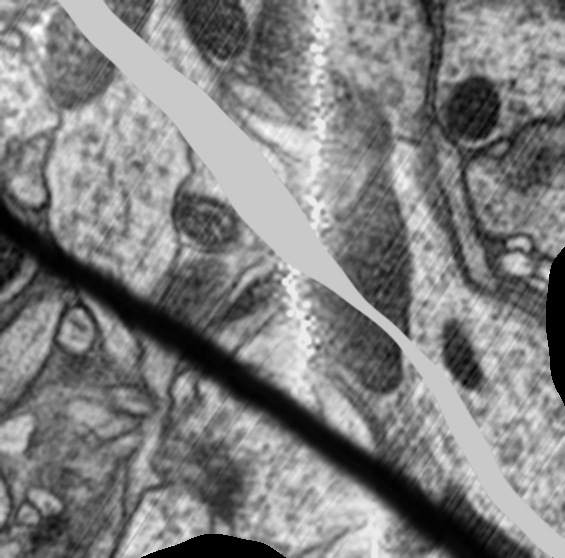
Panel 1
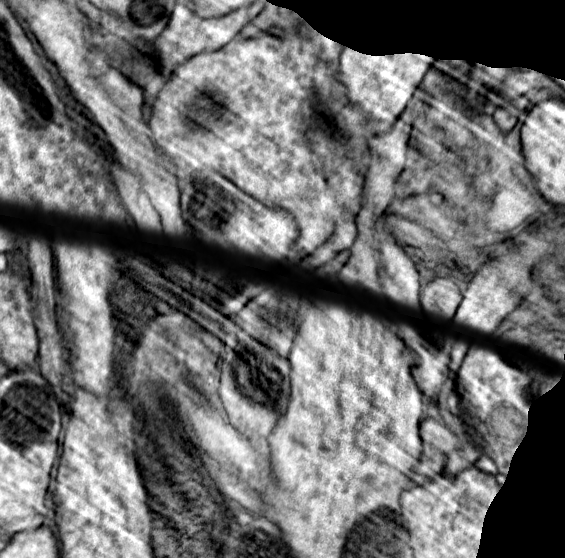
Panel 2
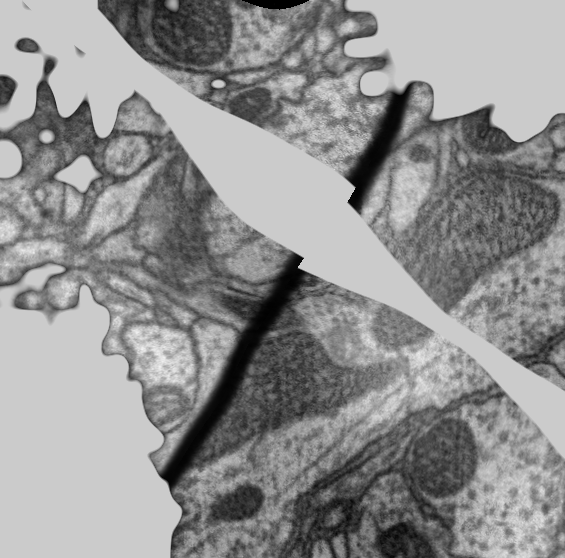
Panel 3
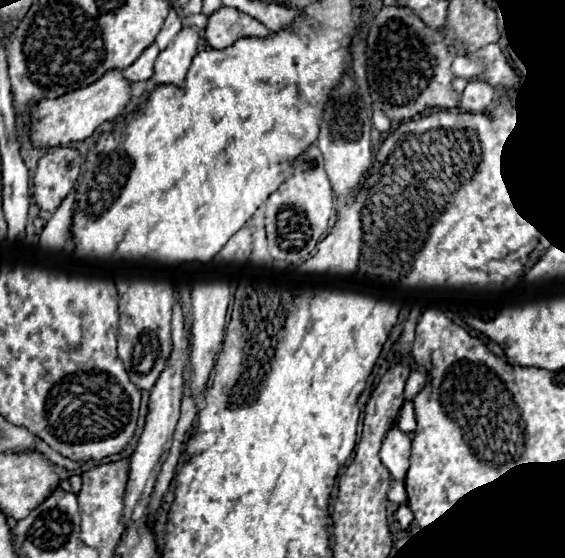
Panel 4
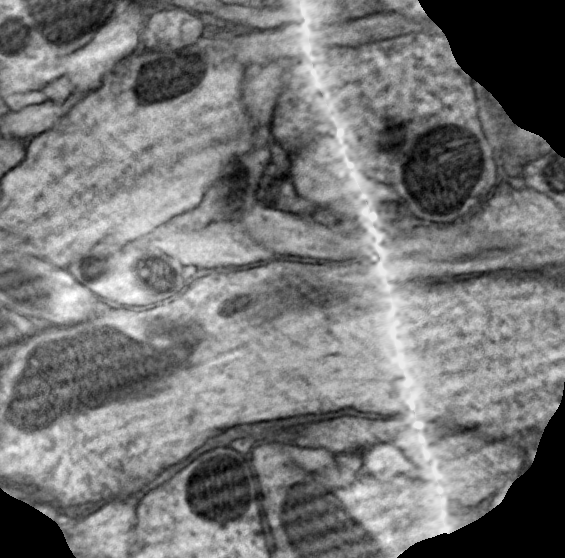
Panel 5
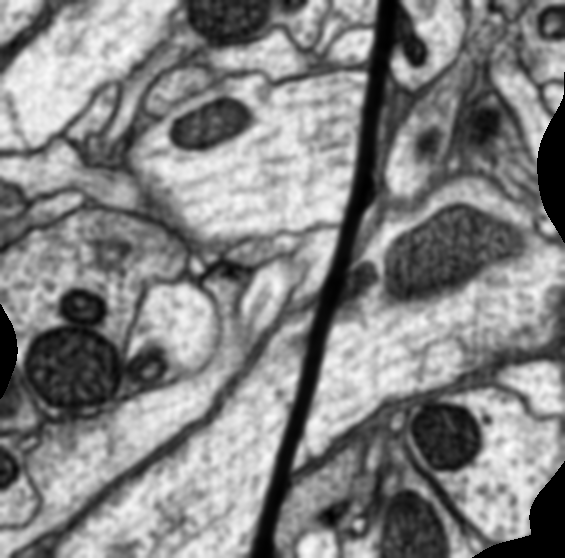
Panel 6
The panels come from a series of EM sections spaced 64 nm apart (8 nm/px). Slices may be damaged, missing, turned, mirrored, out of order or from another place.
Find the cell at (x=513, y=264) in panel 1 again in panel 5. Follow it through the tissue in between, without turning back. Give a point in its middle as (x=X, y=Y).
(x=383, y=461)

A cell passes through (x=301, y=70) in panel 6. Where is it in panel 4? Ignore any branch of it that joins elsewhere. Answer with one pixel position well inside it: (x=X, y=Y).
(x=80, y=114)

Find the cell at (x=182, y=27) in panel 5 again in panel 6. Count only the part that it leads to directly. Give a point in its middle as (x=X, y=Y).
(x=182, y=81)

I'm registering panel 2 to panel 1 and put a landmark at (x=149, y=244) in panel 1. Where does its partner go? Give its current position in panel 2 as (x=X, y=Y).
(x=318, y=365)

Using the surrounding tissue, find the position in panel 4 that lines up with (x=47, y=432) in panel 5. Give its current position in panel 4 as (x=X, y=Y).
(x=475, y=182)

